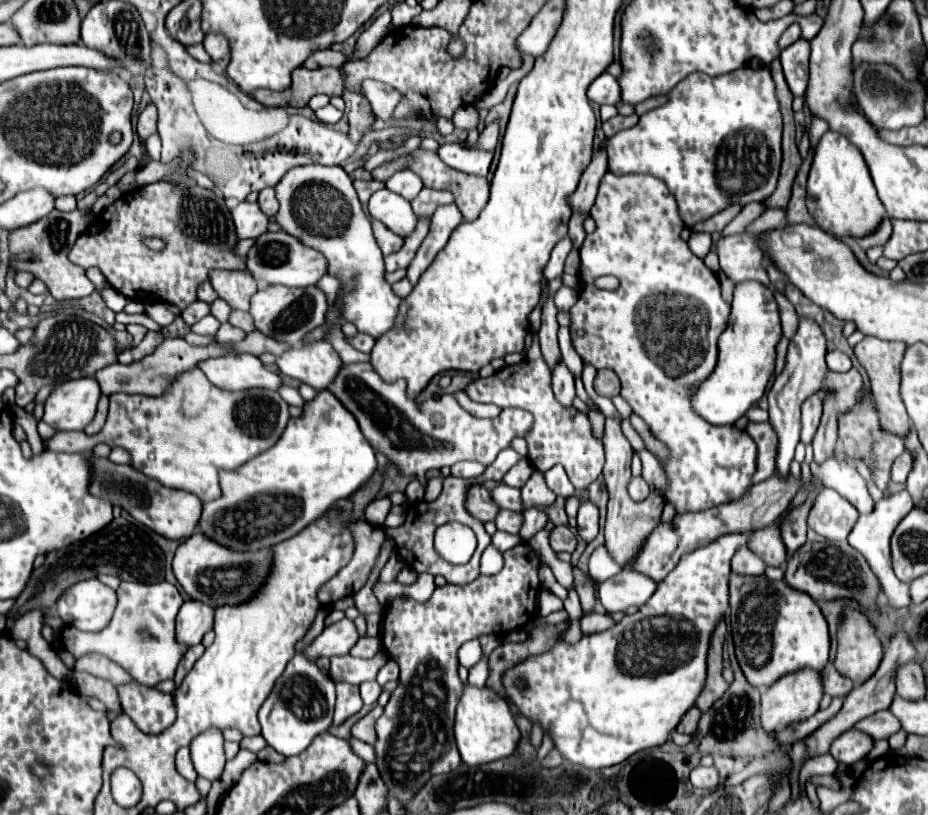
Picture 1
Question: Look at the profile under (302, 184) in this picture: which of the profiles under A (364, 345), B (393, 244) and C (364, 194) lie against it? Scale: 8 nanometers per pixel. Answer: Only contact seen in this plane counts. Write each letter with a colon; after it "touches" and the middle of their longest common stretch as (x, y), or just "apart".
A: touches (367, 334)
B: touches (375, 238)
C: touches (357, 195)

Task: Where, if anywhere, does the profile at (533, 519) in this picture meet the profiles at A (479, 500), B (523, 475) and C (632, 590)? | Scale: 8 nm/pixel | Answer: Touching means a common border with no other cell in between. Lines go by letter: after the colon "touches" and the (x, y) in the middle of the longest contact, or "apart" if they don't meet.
A: apart
B: apart
C: apart

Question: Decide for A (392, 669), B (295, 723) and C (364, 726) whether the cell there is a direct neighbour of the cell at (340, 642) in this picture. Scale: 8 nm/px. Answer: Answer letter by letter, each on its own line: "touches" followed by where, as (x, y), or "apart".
A: apart
B: touches (306, 656)
C: apart

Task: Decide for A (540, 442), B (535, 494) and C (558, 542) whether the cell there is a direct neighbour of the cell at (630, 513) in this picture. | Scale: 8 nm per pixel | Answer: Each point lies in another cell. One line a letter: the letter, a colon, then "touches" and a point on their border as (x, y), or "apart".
A: touches (604, 457)
B: apart
C: apart

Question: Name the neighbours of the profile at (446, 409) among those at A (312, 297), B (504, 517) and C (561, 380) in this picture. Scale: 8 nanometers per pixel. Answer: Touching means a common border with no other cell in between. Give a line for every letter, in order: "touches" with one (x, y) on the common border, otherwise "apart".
A: apart
B: apart
C: apart

